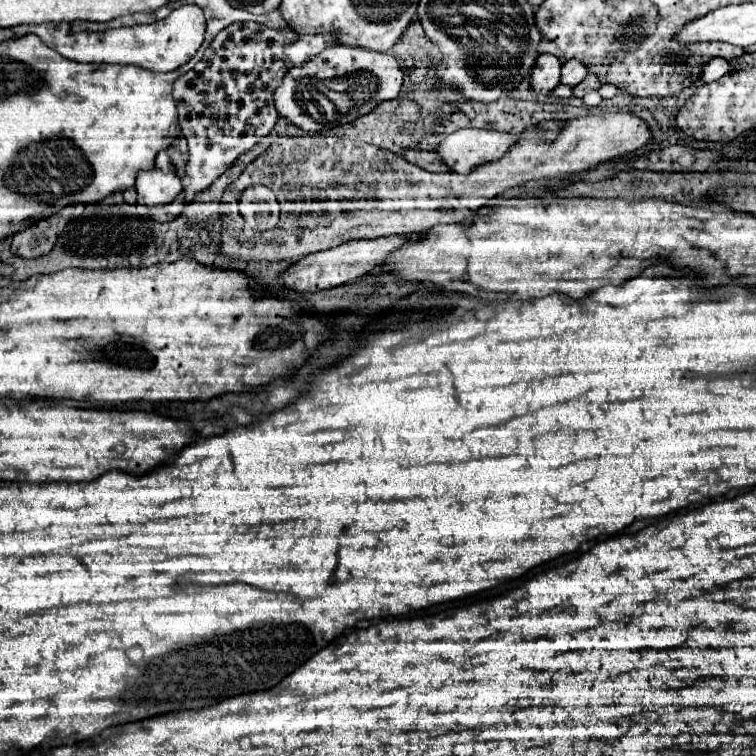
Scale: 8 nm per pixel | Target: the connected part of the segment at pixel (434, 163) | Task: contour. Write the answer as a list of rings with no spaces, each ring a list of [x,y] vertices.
[[[410,149],[410,151],[404,153],[404,157],[406,157],[410,163],[414,163],[414,165],[426,169],[426,171],[432,171],[432,173],[444,173],[444,171],[450,171],[448,165],[444,165],[444,161],[442,161],[436,153],[426,153],[426,151]]]

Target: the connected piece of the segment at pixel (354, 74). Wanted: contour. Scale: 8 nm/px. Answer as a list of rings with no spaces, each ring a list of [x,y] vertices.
[[[332,45],[304,65],[292,67],[276,89],[276,109],[306,133],[338,127],[370,113],[378,103],[396,99],[404,81],[398,59],[360,47]]]

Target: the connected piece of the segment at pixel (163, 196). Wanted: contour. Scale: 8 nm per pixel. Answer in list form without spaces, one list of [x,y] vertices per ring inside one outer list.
[[[154,167],[150,171],[138,173],[136,191],[140,205],[166,205],[178,197],[178,193],[182,191],[182,183],[180,177],[172,171],[164,173]]]

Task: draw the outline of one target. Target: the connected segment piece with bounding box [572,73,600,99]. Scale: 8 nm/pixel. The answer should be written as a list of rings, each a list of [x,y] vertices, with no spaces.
[[[590,73],[590,75],[588,75],[588,77],[586,77],[586,79],[584,79],[584,81],[582,81],[582,83],[576,87],[576,89],[572,89],[572,95],[582,99],[586,93],[590,93],[590,91],[596,91],[598,87],[600,87],[600,81],[598,81],[598,79],[596,79],[596,77]]]

